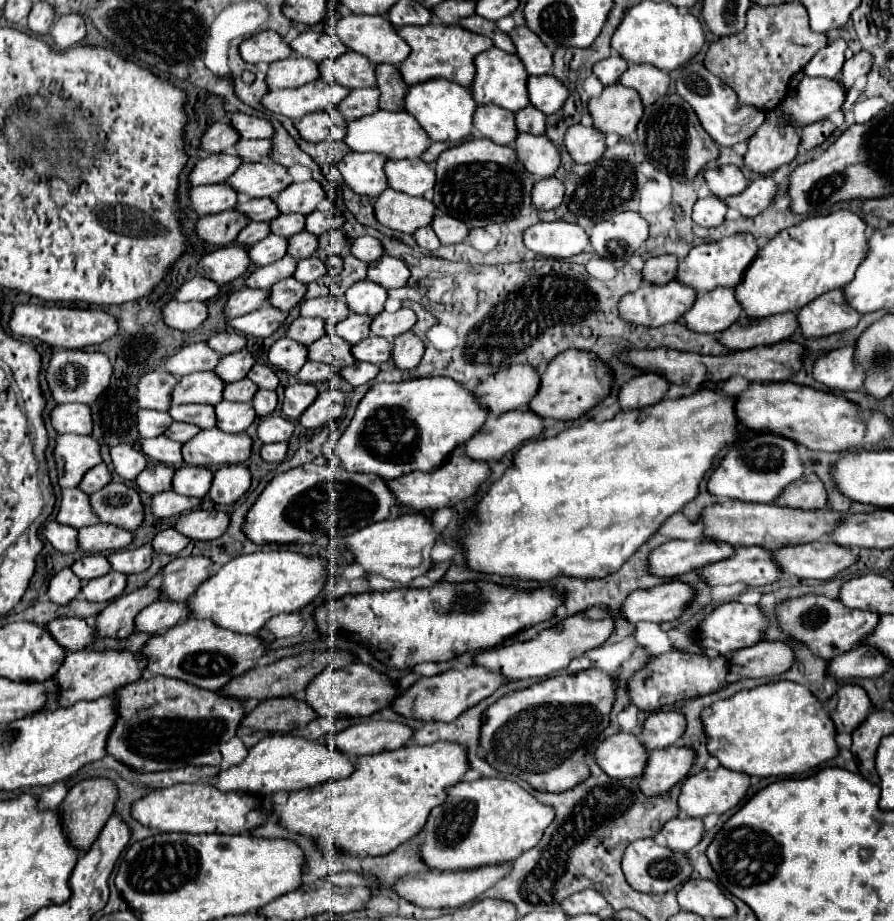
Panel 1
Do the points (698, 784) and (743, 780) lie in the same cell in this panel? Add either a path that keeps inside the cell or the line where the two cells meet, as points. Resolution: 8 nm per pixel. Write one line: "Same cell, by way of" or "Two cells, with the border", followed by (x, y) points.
Same cell, by way of (725, 779)

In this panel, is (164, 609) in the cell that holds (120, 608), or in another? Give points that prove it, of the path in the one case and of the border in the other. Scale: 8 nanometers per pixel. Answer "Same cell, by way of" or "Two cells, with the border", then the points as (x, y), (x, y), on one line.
Two cells, with the border (135, 631), (135, 621), (138, 614), (146, 606), (161, 600), (164, 596)

